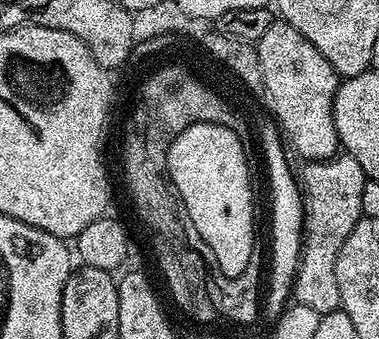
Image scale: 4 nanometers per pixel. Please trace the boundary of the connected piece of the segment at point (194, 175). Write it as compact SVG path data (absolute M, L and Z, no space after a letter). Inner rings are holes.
M194 124L182 130L182 132L174 138L172 144L168 147L168 153L166 155L166 175L178 190L178 194L190 214L190 222L194 222L195 227L200 227L200 232L208 235L208 246L210 246L210 248L216 248L216 259L224 263L224 271L227 272L240 272L241 266L246 266L251 269L254 264L252 261L252 223L254 223L254 217L248 213L248 185L252 183L252 180L242 182L242 154L246 150L246 144L240 141L238 133L239 131L237 131L236 128L227 128L222 125Z

